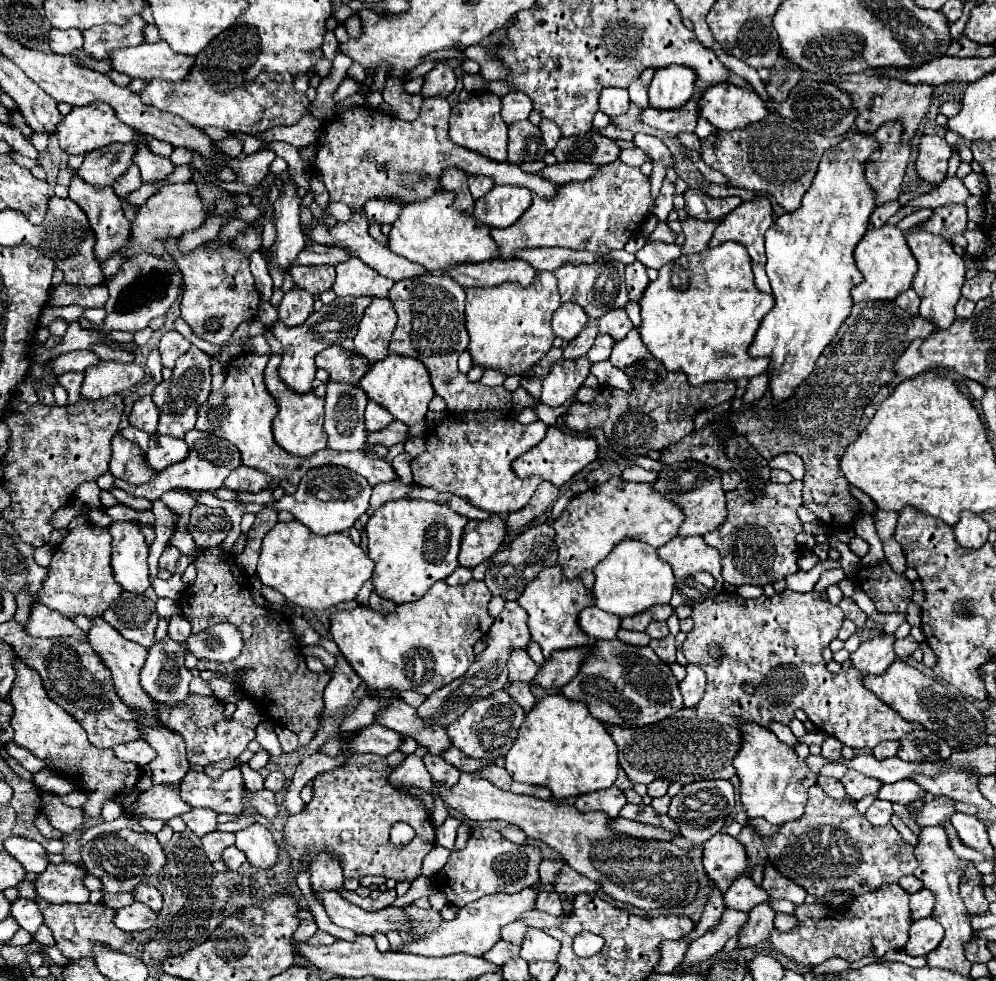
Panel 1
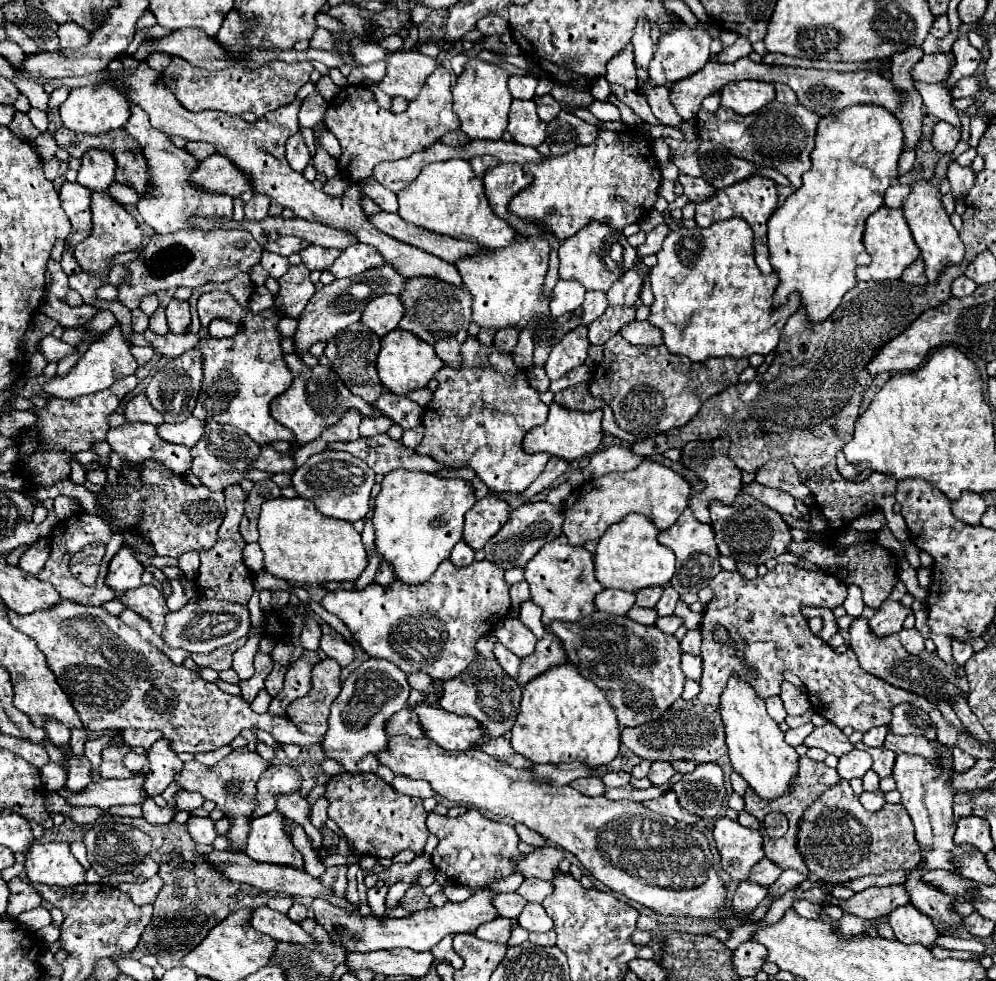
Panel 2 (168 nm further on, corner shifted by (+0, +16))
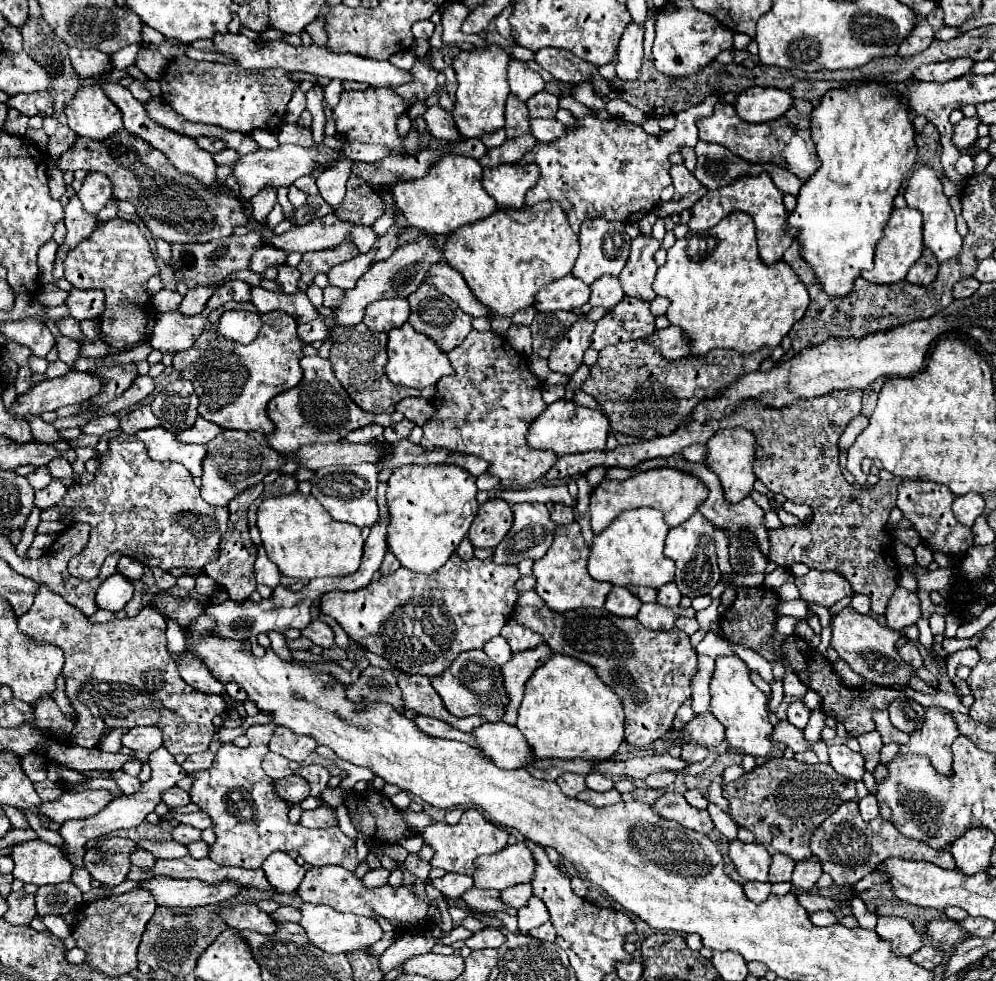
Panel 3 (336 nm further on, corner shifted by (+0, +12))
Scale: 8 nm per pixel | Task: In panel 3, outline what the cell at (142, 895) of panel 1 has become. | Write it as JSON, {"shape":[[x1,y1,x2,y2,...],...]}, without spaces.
{"shape":[[137,848,137,852,133,852,133,856,131,856,131,862,133,862,137,868,153,868,155,858,153,858,151,852,147,852,147,850,143,850,143,848]]}

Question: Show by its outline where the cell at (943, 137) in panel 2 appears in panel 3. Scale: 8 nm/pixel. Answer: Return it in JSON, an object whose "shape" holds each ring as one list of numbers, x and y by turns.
{"shape":[[963,118,959,124,953,126,953,144,963,150,977,140,977,126,979,118]]}

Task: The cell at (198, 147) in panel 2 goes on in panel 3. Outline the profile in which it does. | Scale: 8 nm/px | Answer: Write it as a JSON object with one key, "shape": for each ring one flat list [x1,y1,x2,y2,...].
{"shape":[[225,148,225,150,219,150,219,152,213,154,213,158,215,158,215,162,217,162,219,166,233,166,233,160,235,160,237,156,239,156,239,154,237,154,235,150,231,150,231,148]]}

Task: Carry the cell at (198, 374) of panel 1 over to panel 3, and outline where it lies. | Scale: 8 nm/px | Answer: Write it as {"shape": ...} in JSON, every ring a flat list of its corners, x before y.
{"shape":[[177,378,169,382,161,392,155,394,151,402,153,414,161,420,161,426,169,432,179,432,189,428,197,420,199,400,193,390,193,382,187,378]]}

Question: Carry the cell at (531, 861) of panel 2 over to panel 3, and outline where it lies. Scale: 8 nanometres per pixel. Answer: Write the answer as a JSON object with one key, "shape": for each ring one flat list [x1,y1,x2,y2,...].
{"shape":[[525,842,507,846,493,856,481,856,477,864,481,864,481,872,473,876,475,886,495,890,505,890,515,884,529,884,537,868,535,858]]}

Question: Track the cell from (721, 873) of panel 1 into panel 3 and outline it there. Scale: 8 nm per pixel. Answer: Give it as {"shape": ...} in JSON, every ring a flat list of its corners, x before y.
{"shape":[[735,838,729,842,729,858,733,860,743,880,759,880,759,882,767,880,771,856,763,844,757,842,745,844,739,838]]}

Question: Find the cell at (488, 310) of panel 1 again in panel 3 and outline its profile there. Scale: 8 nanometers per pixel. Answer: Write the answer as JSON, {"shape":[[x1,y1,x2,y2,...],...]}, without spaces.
{"shape":[[547,200,517,208,517,212,499,208,493,216,461,228,457,236,449,236,445,260,461,272,475,298,489,308,493,318,511,318,519,310,531,308,541,288,567,276,577,260,577,252,579,242,573,230,569,230,561,204]]}

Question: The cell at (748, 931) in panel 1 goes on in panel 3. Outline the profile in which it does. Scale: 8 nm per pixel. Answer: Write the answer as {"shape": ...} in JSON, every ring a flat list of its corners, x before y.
{"shape":[[813,856,801,864,795,866,793,876,791,876,791,884,795,890,809,890,815,886,817,878,821,876,821,864,817,864,817,860,813,860]]}

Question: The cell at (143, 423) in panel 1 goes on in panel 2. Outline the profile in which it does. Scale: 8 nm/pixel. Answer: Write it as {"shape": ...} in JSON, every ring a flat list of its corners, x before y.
{"shape":[[145,394,135,396,127,406,125,406,125,418,127,422,149,422,149,424,163,424,163,416,149,404]]}

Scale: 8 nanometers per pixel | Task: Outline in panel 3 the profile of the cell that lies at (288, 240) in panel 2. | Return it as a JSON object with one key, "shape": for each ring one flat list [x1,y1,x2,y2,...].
{"shape":[[265,244,263,248,259,248,255,254,253,254,253,264,249,266,253,272,265,272,267,266,273,266,273,264,285,264,285,258,287,258,287,252,271,246,271,244]]}

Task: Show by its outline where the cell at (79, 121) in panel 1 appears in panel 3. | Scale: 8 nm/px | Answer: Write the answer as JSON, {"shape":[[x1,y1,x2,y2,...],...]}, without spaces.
{"shape":[[101,86,81,88,65,106,69,128,77,136,105,140,123,128,121,110,109,100]]}

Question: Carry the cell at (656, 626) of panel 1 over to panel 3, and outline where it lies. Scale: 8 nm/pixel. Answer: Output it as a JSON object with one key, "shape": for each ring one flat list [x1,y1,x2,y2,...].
{"shape":[[669,582,657,590,657,604,661,606,667,606,667,608,679,606,679,600,681,600,681,592,675,586,675,582]]}

